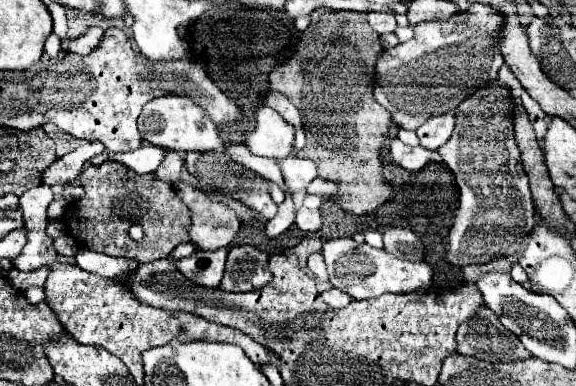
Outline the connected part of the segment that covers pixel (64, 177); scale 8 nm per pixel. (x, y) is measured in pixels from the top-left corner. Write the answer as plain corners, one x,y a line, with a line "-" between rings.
87,142
86,145
74,149
72,153
60,157
58,161
54,161
42,175
42,181
46,185
68,185
72,183
86,161
90,161
94,155
99,155
106,151
106,147
100,142

